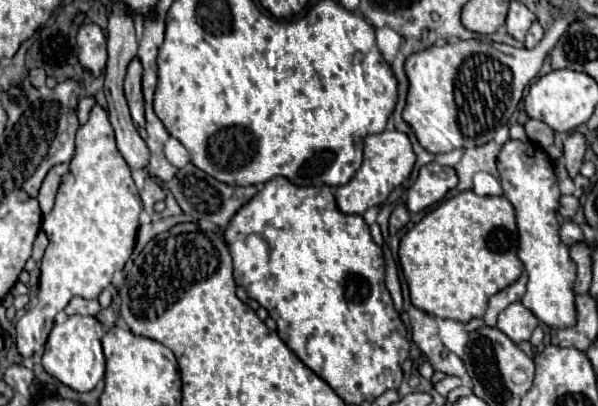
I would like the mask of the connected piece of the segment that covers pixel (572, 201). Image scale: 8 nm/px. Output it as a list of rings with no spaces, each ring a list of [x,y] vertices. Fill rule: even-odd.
[[[562,195],[558,211],[560,211],[560,215],[564,219],[572,219],[576,215],[576,211],[578,211],[578,199],[574,195]]]

